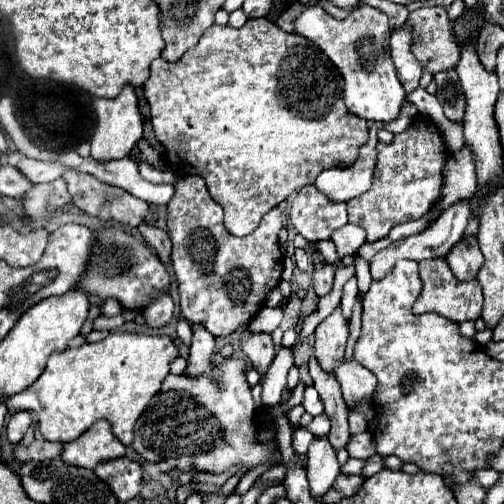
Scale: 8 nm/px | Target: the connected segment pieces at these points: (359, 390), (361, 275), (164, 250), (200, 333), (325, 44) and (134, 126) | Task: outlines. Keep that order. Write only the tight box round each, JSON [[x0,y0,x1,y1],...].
[[332,360,376,408],[353,253,372,303],[138,222,172,266],[184,326,214,376],[292,4,404,122],[92,86,142,160]]

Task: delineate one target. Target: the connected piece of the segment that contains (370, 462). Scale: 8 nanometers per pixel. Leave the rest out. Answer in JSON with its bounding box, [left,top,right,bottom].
[362,454,384,474]

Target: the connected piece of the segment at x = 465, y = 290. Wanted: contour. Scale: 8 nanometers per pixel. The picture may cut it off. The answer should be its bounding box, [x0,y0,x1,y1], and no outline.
[412,258,482,322]

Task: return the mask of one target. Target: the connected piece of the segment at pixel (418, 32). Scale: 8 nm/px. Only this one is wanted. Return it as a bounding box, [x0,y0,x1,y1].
[408,6,460,74]

